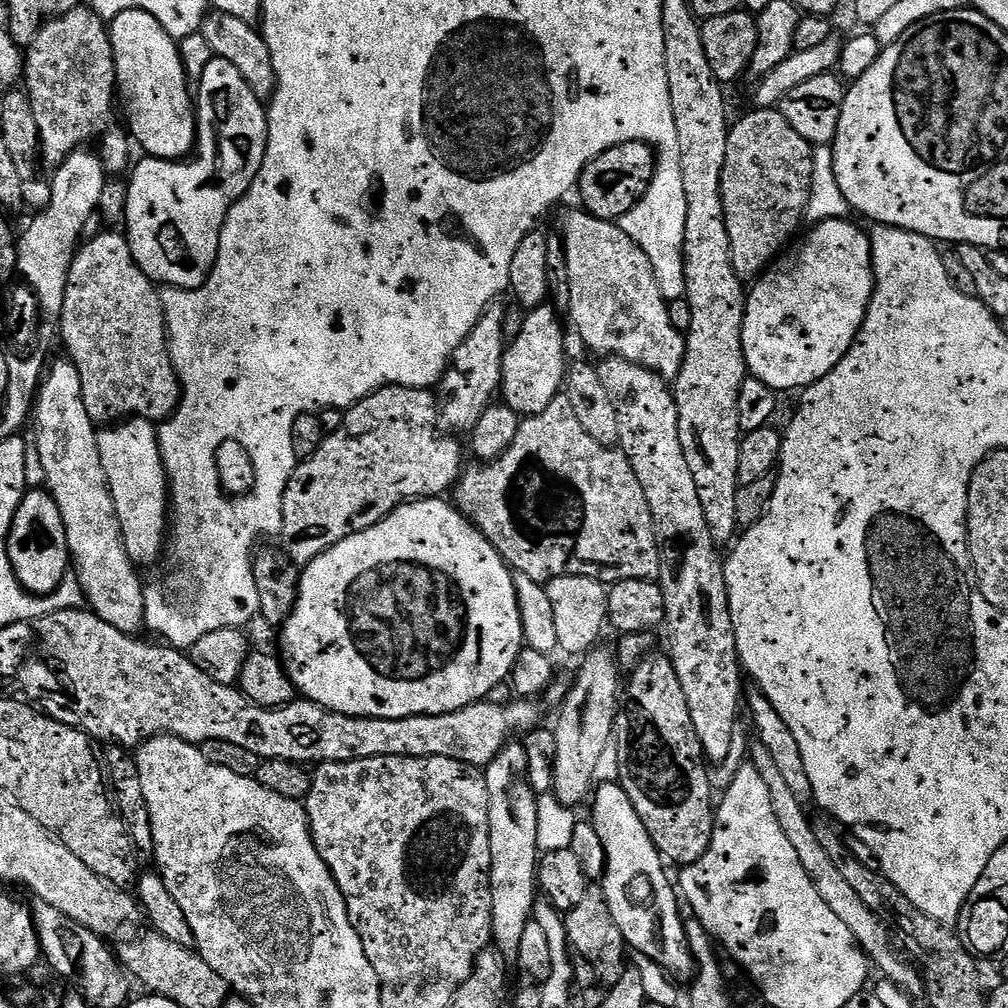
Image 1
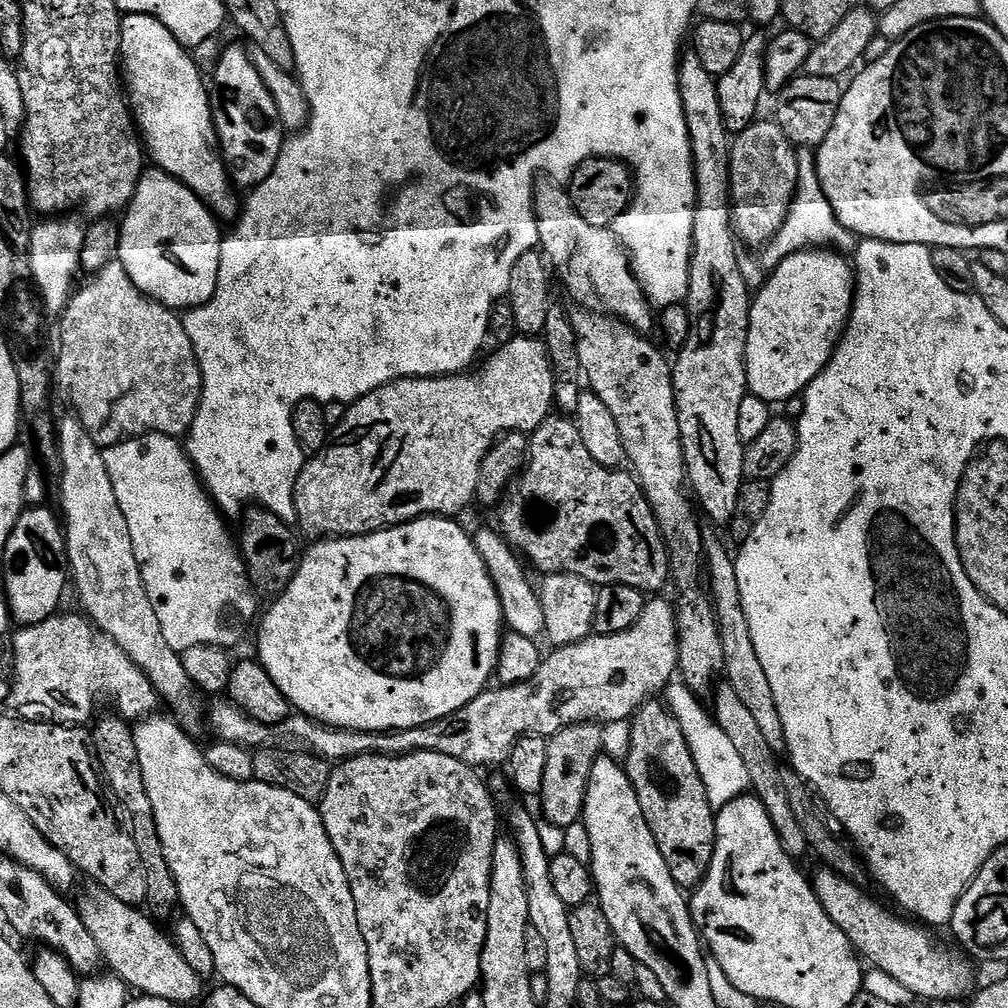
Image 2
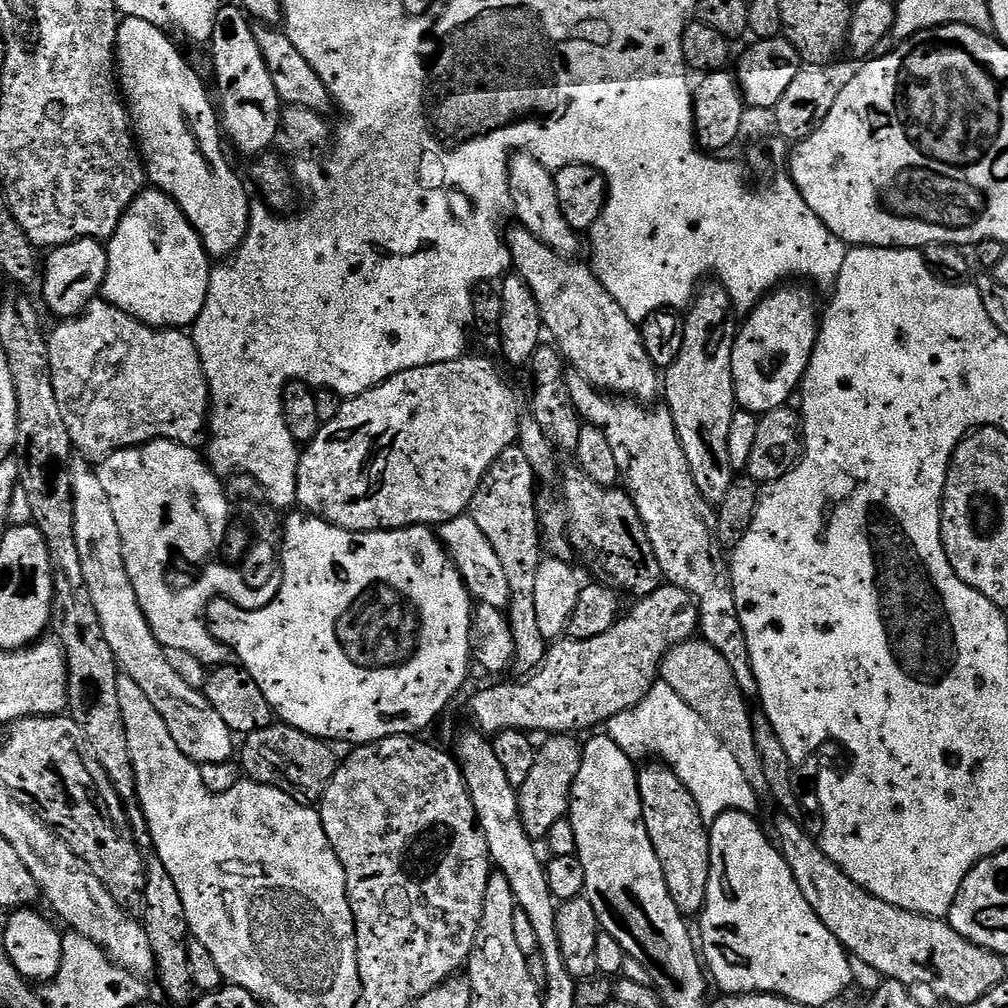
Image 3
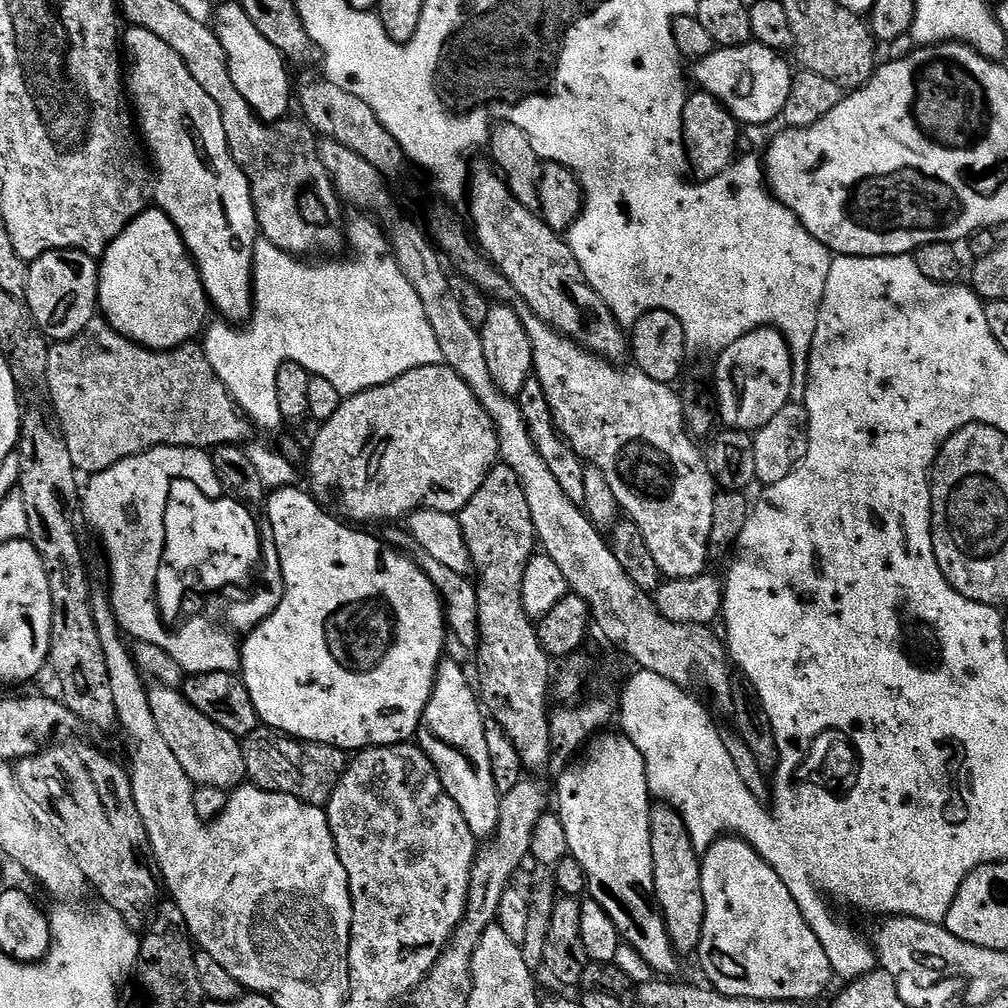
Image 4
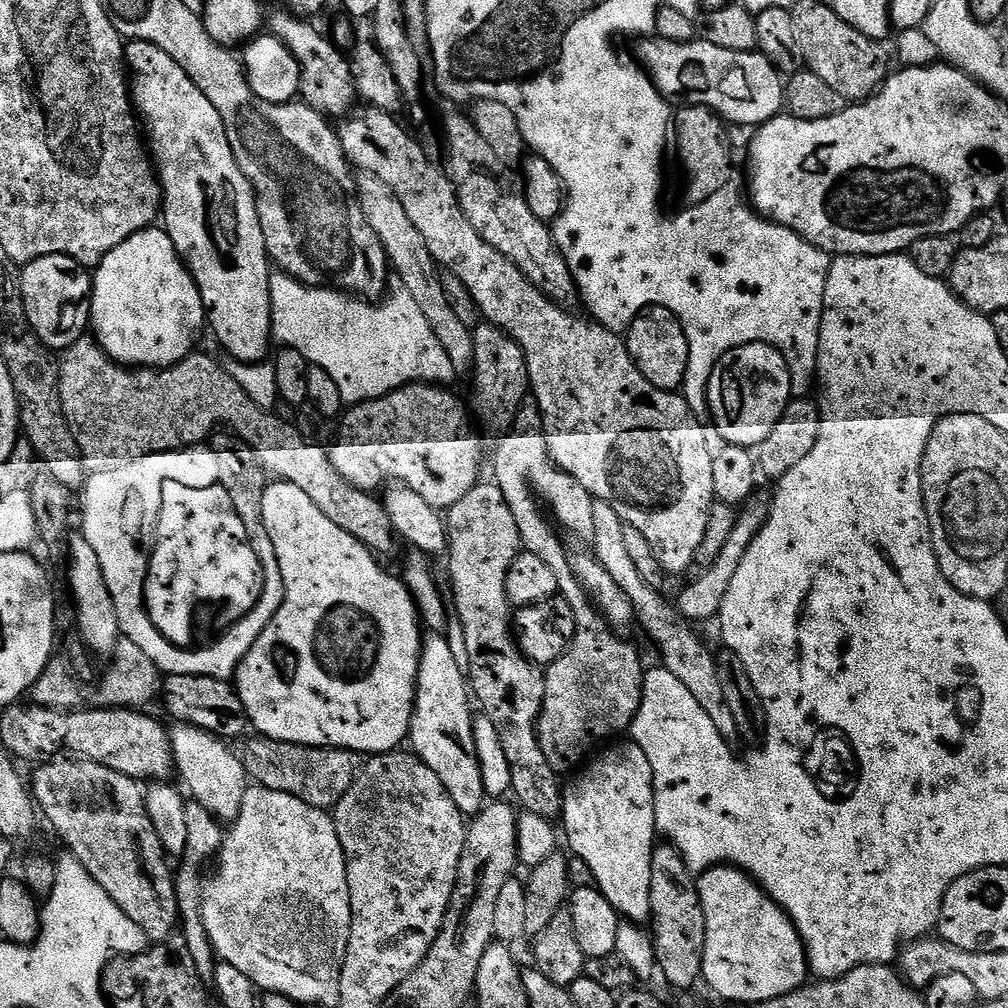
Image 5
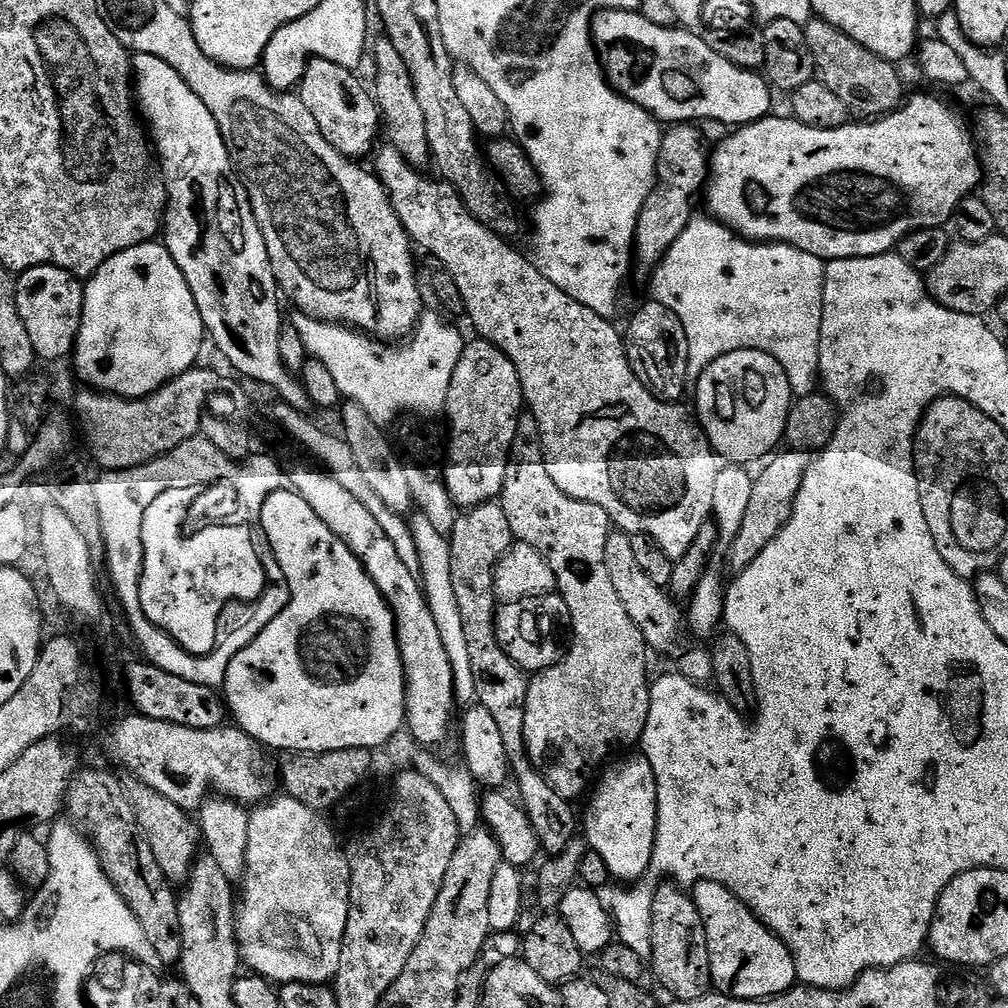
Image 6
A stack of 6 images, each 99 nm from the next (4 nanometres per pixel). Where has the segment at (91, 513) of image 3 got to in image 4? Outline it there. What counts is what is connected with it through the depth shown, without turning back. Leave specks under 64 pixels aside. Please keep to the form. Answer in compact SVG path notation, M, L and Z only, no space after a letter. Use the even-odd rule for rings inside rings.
M163 686L148 689L150 710L154 710L154 722L166 738L166 746L174 750L174 758L182 762L182 770L191 778L193 785L214 786L225 790L235 790L245 783L244 749L241 741L231 736L222 726L218 726L202 710L190 706L183 691Z

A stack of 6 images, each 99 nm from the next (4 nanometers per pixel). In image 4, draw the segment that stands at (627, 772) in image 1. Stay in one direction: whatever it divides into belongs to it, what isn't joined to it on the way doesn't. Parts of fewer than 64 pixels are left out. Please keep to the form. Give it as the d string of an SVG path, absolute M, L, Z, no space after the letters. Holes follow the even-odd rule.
M656 806L652 810L652 857L654 886L660 909L664 912L672 947L677 953L695 953L704 930L704 895L702 894L701 853L696 853L689 821L683 820L675 808Z

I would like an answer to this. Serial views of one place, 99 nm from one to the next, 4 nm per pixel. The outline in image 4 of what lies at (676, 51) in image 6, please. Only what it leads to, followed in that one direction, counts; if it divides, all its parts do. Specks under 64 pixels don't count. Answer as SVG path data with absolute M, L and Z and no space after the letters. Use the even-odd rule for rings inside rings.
M757 42L733 48L717 47L715 52L691 65L690 76L696 79L699 91L709 92L722 101L741 125L768 124L783 113L786 98L790 98L794 68L783 58L779 51Z

